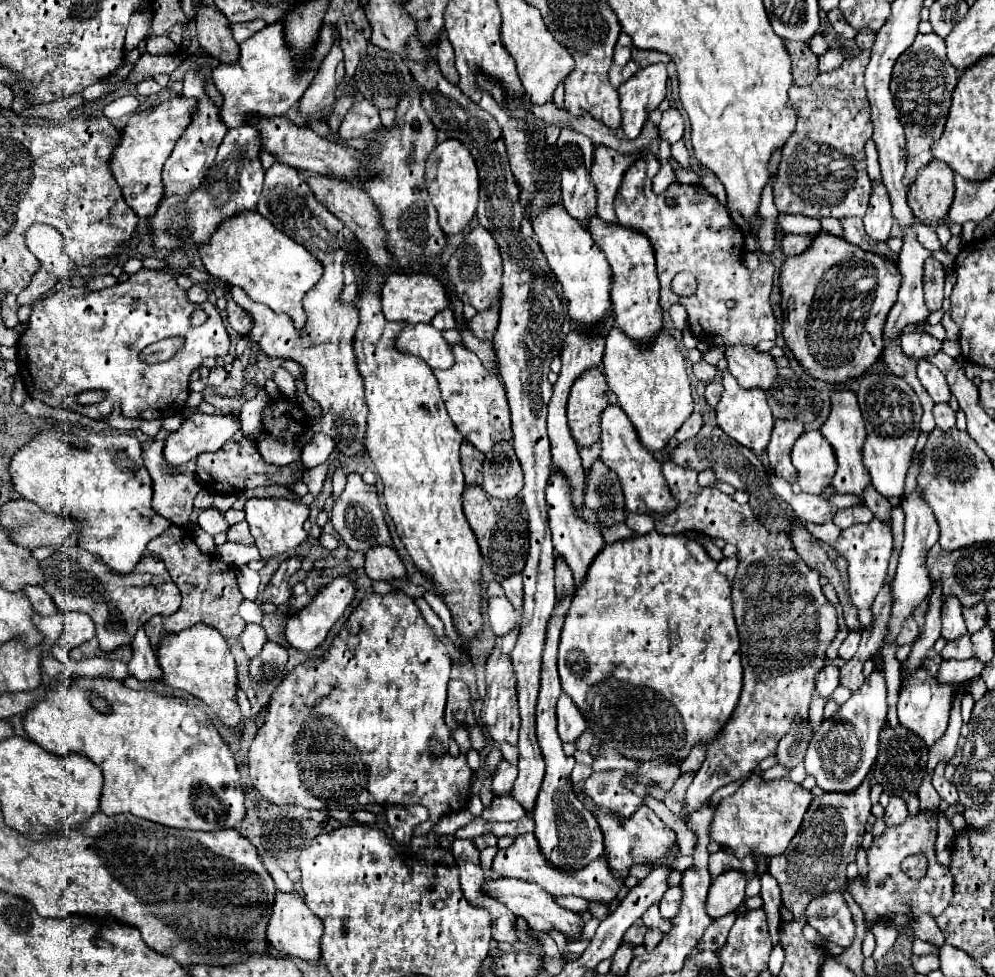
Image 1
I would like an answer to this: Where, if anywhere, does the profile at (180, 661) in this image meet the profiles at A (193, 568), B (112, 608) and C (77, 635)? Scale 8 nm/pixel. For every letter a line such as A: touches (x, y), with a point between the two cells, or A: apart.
A: touches (192, 626)
B: apart
C: apart

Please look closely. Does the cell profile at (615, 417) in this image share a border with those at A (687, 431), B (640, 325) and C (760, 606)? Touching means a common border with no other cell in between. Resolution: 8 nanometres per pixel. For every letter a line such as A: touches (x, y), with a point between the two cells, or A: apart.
A: apart
B: apart
C: touches (670, 492)

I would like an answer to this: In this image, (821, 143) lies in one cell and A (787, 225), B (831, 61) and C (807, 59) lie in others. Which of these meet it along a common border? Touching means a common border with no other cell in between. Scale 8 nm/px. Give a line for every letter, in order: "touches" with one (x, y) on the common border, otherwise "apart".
A: touches (800, 214)
B: touches (834, 69)
C: touches (807, 84)

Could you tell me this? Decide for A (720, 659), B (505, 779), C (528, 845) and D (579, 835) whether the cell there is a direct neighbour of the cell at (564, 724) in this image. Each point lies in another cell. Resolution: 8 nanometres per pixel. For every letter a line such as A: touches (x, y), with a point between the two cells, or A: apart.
A: touches (576, 708)
B: apart
C: apart
D: touches (556, 719)

